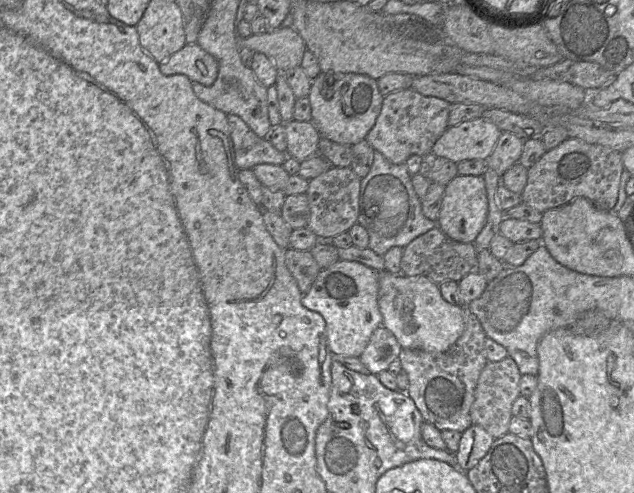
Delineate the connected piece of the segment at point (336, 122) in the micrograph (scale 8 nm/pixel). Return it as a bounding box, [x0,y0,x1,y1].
[308,73,383,146]

